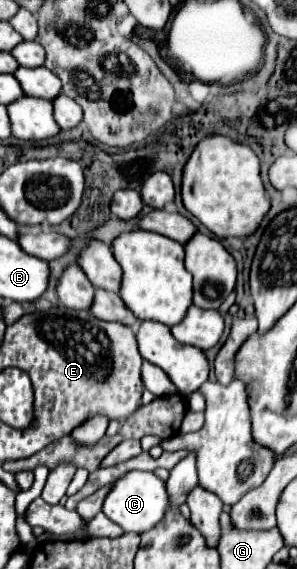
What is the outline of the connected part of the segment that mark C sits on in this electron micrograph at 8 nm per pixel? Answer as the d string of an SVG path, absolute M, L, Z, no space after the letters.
M128 471L124 473L108 491L108 497L104 499L102 505L102 513L114 521L116 525L120 525L126 533L144 533L148 529L152 529L166 513L168 509L168 493L166 493L166 483L162 479L158 479L154 473L150 471Z

